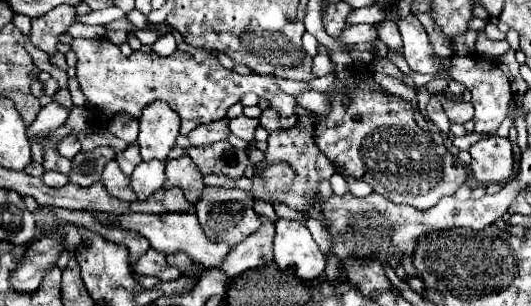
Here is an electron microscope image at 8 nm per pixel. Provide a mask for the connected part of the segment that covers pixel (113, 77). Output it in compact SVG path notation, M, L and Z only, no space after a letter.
M99 37L99 39L73 39L71 43L71 49L77 53L77 79L79 79L79 85L81 85L81 91L85 95L85 99L89 101L91 107L95 107L99 111L99 117L103 121L109 121L115 113L129 113L133 119L139 119L141 117L141 111L155 103L155 101L163 101L167 103L173 111L179 113L181 117L181 133L187 133L193 131L197 125L201 123L209 123L209 121L215 121L219 117L225 117L227 109L239 101L239 97L243 93L249 93L253 91L255 95L259 97L265 97L269 99L269 105L275 107L283 117L295 117L295 109L301 107L297 97L293 95L287 95L279 89L275 77L271 75L239 75L235 71L199 71L199 63L191 53L187 51L175 51L167 57L161 57L157 53L143 53L143 51L133 51L129 57L125 57L121 53L121 49L115 49L115 45L105 39L105 37Z

